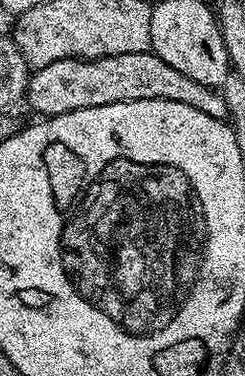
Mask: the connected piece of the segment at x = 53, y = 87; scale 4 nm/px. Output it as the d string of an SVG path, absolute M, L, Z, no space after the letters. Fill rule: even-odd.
M152 50L100 56L94 60L63 58L59 62L51 62L51 66L38 68L30 75L27 104L28 100L41 118L91 106L111 106L115 102L170 100L183 102L183 106L195 106L195 110L203 110L203 114L211 114L211 118L216 120L229 120L229 107L218 89L203 86L203 82L195 82L195 78L187 78L187 74L175 70L175 66L167 66L167 62Z

